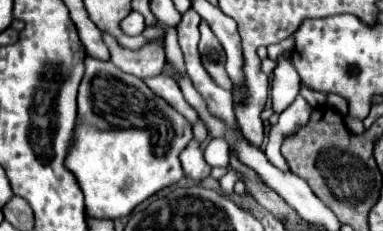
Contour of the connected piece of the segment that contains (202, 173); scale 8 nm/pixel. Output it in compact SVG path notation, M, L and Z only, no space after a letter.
M198 140L188 142L188 146L180 154L180 162L182 162L182 170L186 178L200 182L210 176L210 166L202 158L202 144Z

